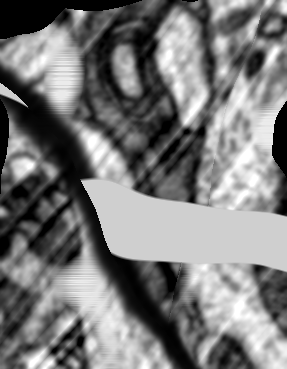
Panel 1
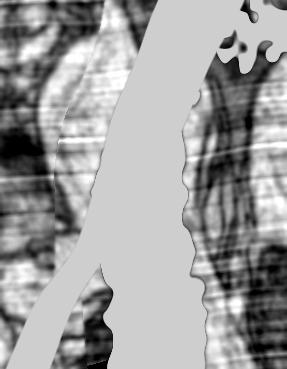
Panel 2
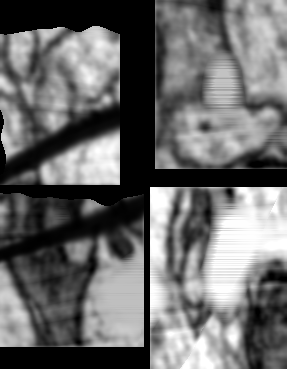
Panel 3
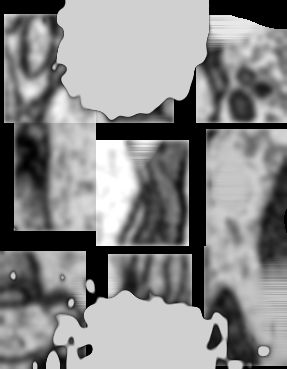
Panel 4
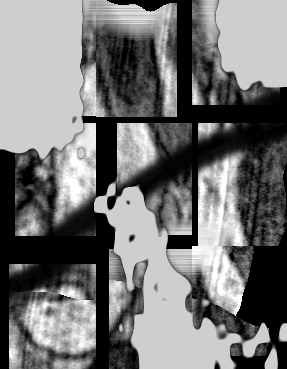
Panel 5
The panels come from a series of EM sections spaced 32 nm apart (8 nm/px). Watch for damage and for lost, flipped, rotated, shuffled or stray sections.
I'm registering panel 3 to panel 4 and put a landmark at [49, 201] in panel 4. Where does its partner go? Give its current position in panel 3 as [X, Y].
[225, 18]

